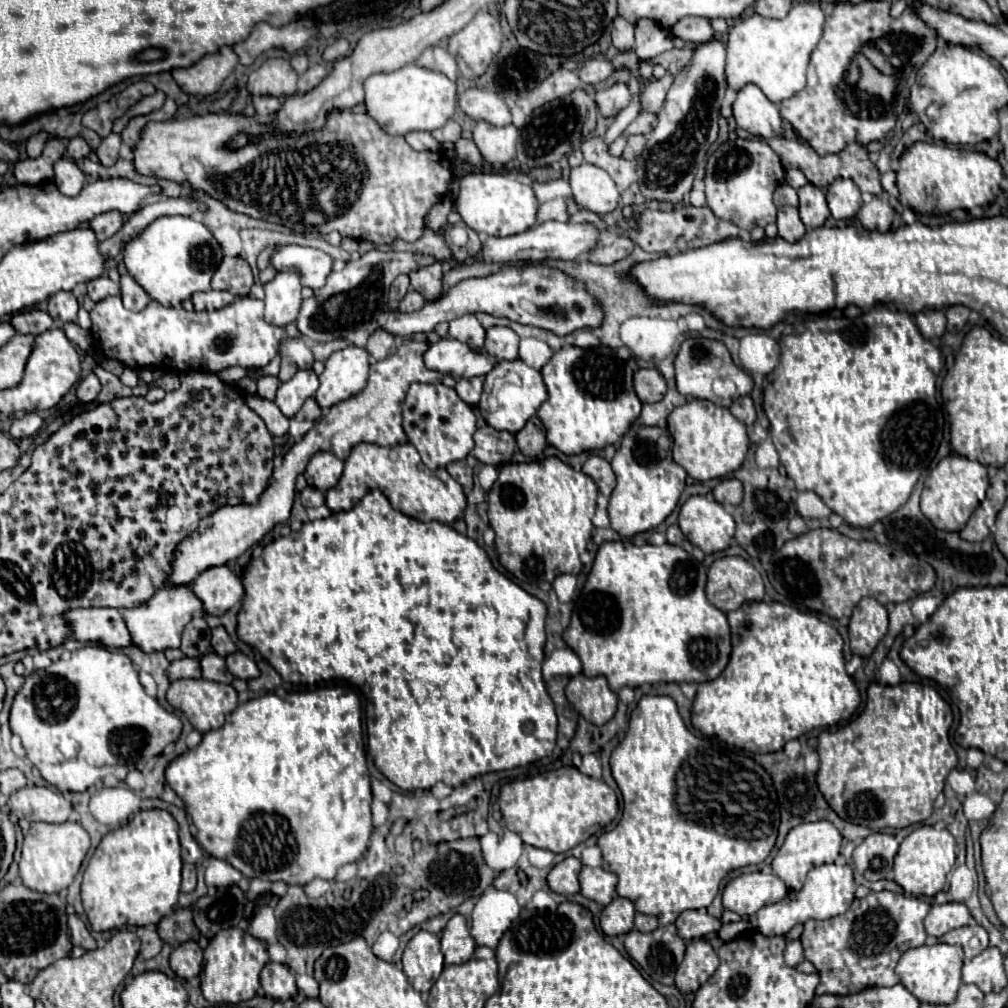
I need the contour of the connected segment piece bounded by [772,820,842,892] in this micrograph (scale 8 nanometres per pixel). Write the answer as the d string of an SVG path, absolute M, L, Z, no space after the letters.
M818 820L818 822L808 822L808 824L800 824L796 828L792 828L782 844L782 848L778 850L778 854L772 860L772 872L784 880L784 884L798 892L804 884L804 878L808 874L808 870L812 866L820 866L820 864L832 864L842 848L842 834L838 832L838 828L828 822L828 820Z

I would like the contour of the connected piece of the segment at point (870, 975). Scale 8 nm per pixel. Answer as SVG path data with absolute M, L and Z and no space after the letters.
M870 892L866 898L856 900L848 914L840 914L828 920L808 920L800 936L806 960L810 960L820 976L836 976L836 994L848 996L870 986L894 986L900 978L894 972L898 958L908 950L926 942L924 918L930 912L930 904L922 898L906 898L894 892Z

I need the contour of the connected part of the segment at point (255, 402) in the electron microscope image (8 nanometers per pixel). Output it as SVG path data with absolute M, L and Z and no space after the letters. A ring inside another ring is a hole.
M246 394L244 402L246 402L246 406L248 406L250 410L254 410L254 412L264 420L264 424L266 424L266 428L268 428L270 434L274 434L274 436L284 436L284 434L288 432L290 420L284 418L284 414L278 410L278 406L276 406L274 402L264 400L264 398L260 398L260 396L252 396L252 394Z

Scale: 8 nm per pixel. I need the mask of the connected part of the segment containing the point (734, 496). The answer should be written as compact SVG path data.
M726 478L722 480L716 488L714 488L714 498L720 504L732 504L738 506L744 498L744 486L740 480L736 478Z

